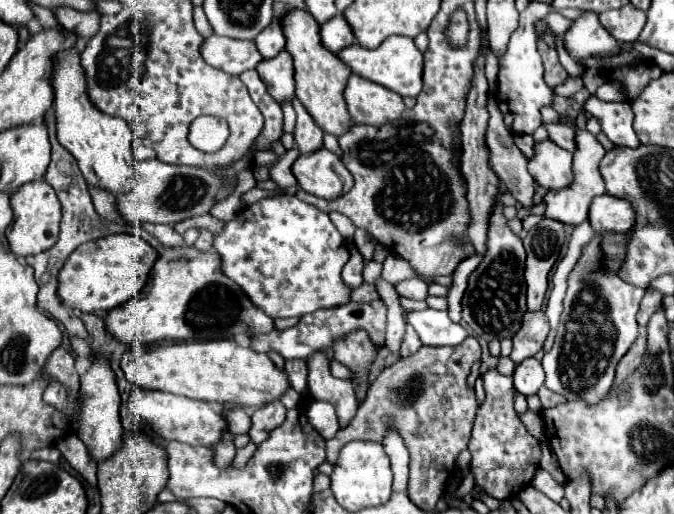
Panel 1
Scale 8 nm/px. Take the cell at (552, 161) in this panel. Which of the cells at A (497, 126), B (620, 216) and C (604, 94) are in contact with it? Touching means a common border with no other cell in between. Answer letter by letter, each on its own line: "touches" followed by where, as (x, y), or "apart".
A: touches (529, 171)
B: apart
C: apart

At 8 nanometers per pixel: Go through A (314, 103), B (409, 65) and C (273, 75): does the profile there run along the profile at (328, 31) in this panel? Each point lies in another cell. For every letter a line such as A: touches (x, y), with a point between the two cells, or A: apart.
A: touches (322, 42)
B: touches (346, 46)
C: apart

